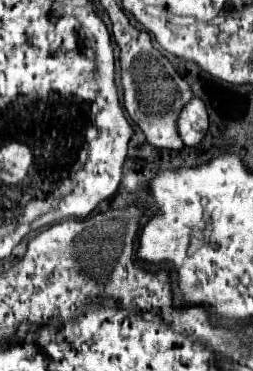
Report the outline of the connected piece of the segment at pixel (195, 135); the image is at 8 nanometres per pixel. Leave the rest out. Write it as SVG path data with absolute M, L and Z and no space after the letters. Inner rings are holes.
M194 97L178 115L178 135L186 147L194 147L208 131L208 113L202 99Z

